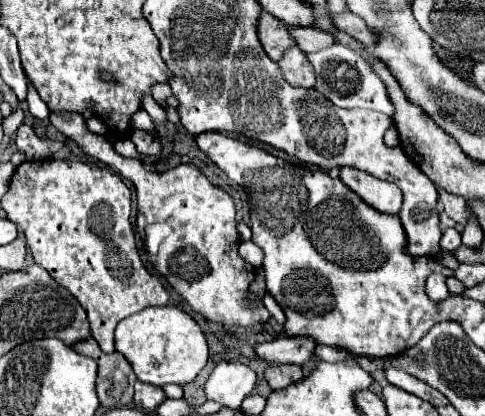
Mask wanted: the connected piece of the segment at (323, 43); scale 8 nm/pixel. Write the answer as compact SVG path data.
M292 28L292 38L296 40L296 44L300 46L302 52L318 52L324 50L332 44L336 44L336 36L332 36L332 32L326 30L318 30L318 28Z

